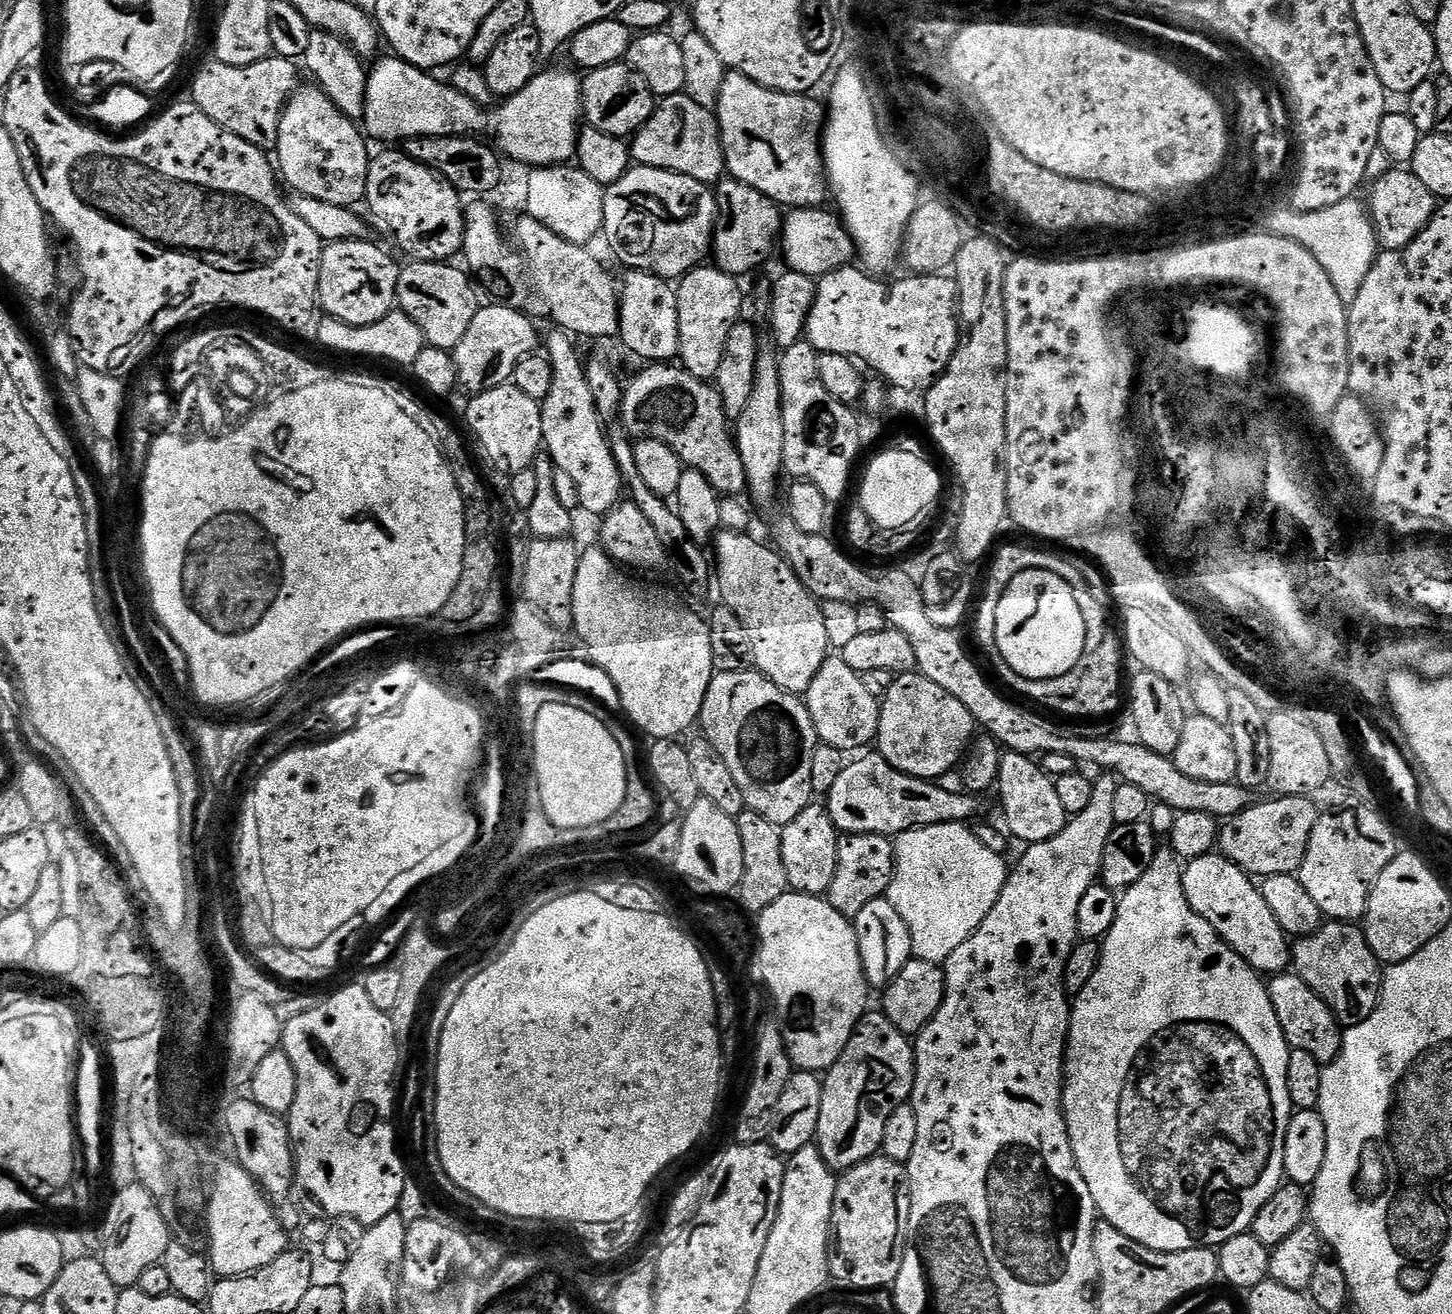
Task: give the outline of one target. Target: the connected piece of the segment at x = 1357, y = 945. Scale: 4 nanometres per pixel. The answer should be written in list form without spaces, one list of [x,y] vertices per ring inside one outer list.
[[[1324,922],[1313,936],[1305,936],[1295,941],[1294,947],[1290,952],[1290,964],[1294,969],[1295,975],[1302,978],[1302,982],[1306,982],[1306,986],[1310,986],[1310,990],[1314,990],[1314,994],[1318,994],[1318,998],[1322,998],[1322,1002],[1326,1002],[1326,1006],[1330,1006],[1330,1010],[1334,1014],[1334,1018],[1345,1029],[1358,1026],[1362,1022],[1366,1022],[1366,1018],[1370,1018],[1370,1014],[1374,1014],[1377,1004],[1380,1003],[1380,981],[1382,979],[1382,965],[1380,959],[1374,954],[1374,950],[1370,950],[1368,940],[1364,937],[1363,927],[1357,926],[1352,922]]]

